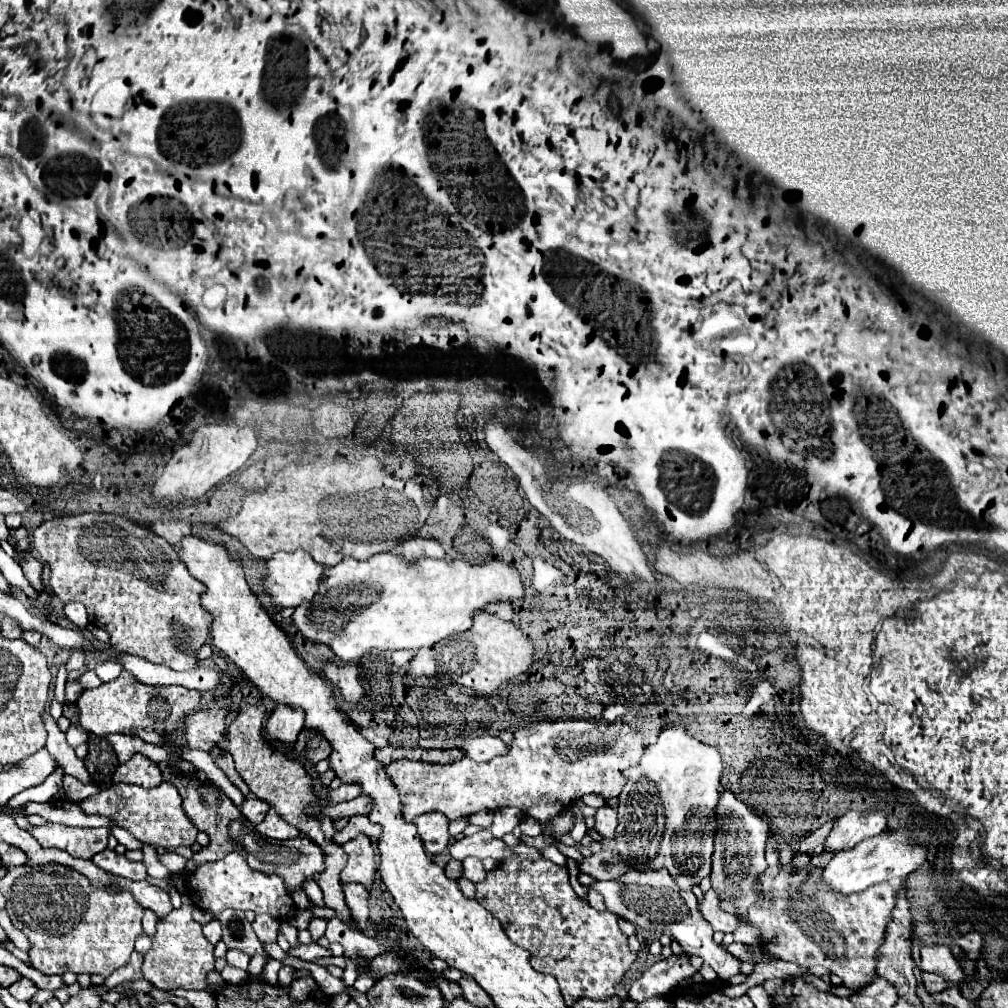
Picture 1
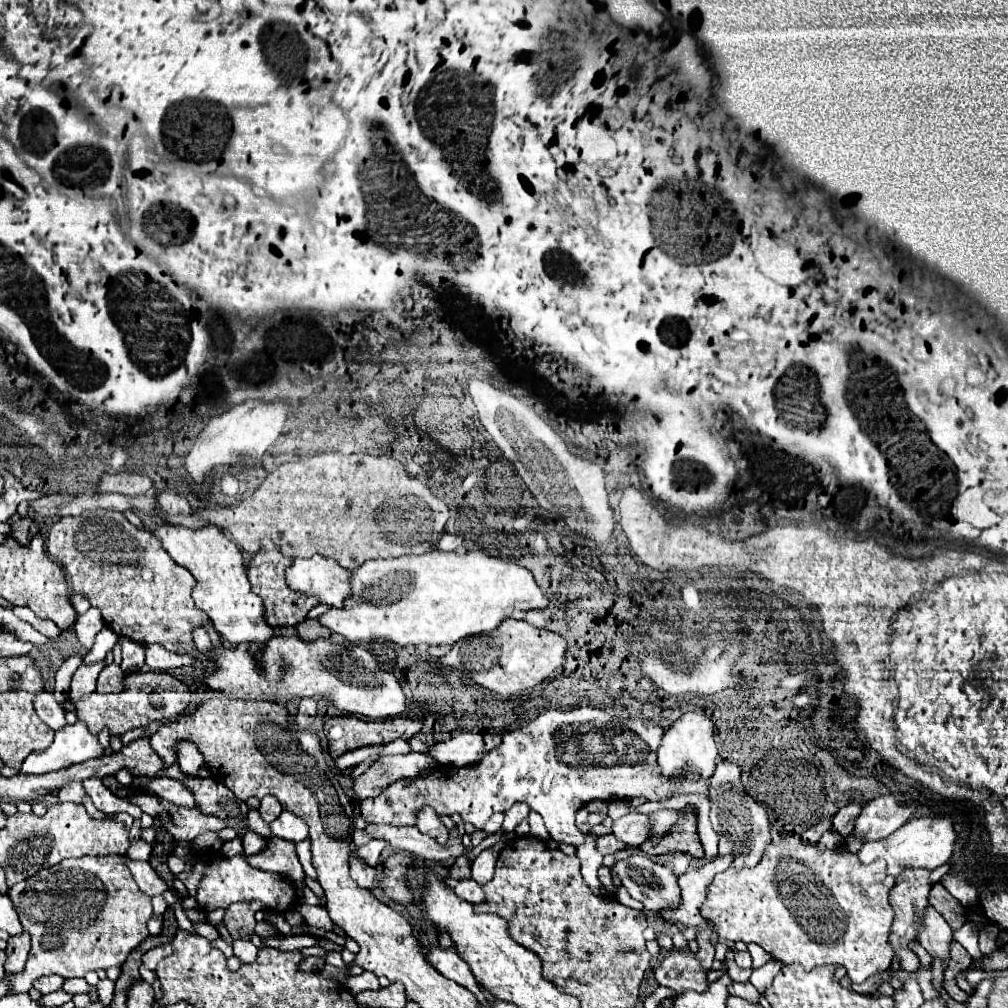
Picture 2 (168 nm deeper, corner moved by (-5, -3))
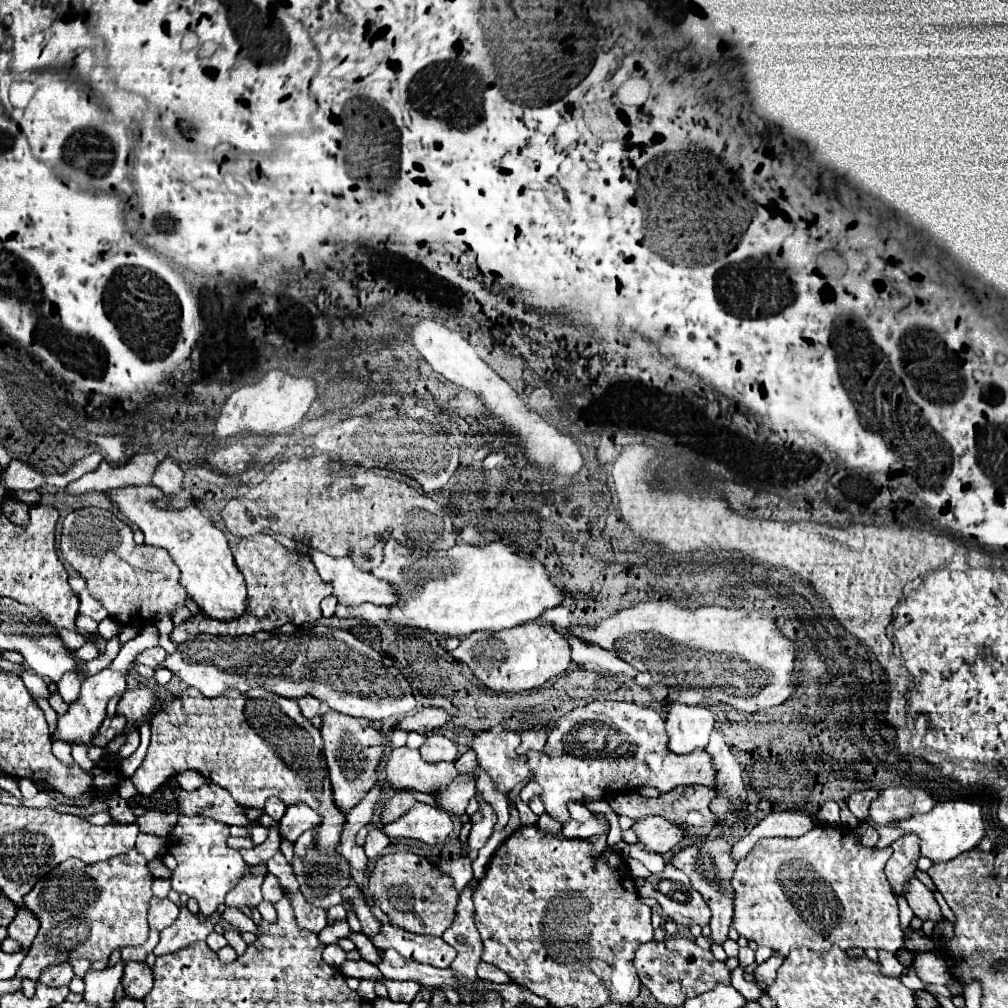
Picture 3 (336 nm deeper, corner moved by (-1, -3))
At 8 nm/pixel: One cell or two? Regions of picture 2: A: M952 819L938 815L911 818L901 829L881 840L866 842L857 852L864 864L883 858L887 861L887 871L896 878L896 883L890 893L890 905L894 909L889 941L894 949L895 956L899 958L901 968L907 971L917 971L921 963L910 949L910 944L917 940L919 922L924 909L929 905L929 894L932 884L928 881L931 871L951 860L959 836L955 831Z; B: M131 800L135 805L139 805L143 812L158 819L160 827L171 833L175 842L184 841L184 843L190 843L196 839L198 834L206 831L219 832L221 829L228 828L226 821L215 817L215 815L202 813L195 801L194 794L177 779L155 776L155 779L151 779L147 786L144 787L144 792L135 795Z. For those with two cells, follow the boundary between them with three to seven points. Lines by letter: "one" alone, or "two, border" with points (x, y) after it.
A: two, border (930, 871), (922, 867), (906, 867), (895, 877)
B: two, border (144, 791), (154, 793), (178, 806), (197, 808)

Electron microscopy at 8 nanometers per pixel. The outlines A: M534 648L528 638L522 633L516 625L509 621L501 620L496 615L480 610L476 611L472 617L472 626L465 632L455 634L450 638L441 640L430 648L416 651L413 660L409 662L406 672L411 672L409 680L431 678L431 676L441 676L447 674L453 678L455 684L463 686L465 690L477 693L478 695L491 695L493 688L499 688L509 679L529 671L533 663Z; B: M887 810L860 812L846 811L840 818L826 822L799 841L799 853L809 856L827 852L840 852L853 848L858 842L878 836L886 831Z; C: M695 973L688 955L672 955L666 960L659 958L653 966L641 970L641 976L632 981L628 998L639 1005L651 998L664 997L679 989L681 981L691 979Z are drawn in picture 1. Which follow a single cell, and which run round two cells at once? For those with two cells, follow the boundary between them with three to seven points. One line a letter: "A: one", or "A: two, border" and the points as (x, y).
A: one
B: two, border (834, 821), (823, 842), (824, 849)
C: one

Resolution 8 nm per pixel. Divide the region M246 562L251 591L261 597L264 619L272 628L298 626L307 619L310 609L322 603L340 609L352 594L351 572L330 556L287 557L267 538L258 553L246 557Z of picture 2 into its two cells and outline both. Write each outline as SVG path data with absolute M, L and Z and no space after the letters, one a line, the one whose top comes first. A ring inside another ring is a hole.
M270 538L261 542L258 553L246 557L246 575L251 583L251 591L261 597L264 605L264 619L270 627L294 627L307 619L308 612L320 604L319 598L313 594L294 592L286 582L286 570L290 567L293 558L280 552L279 547L273 544Z
M320 554L293 558L286 570L286 582L291 591L313 594L319 598L320 604L331 608L344 607L352 594L351 572L336 559Z

